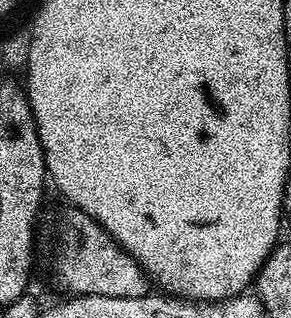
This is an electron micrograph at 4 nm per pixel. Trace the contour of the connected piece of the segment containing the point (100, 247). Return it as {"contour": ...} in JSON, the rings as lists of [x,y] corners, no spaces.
{"contour":[[[69,211],[60,228],[60,249],[56,252],[56,280],[72,296],[98,294],[102,298],[134,298],[150,292],[150,281],[140,264],[94,218]]]}

